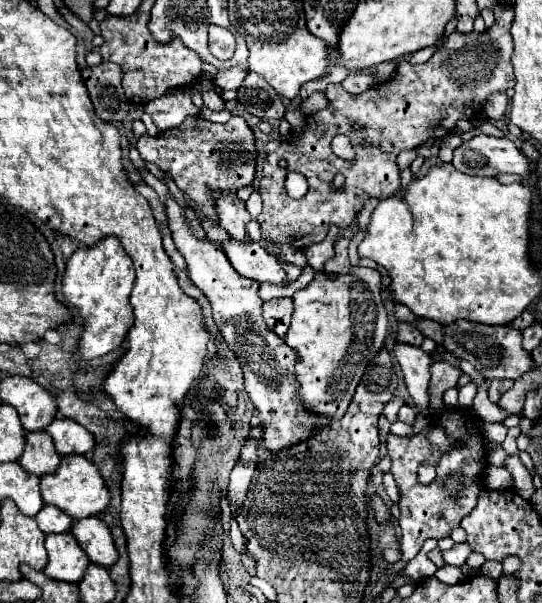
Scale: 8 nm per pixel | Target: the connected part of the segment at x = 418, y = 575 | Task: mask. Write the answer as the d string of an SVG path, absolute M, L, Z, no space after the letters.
M428 539L424 542L416 558L412 558L412 560L406 564L406 568L404 568L406 576L410 576L414 582L420 582L420 580L424 580L424 578L434 576L436 566L434 566L432 560L428 560L427 555L432 549L438 546L437 543L438 541L435 539Z

